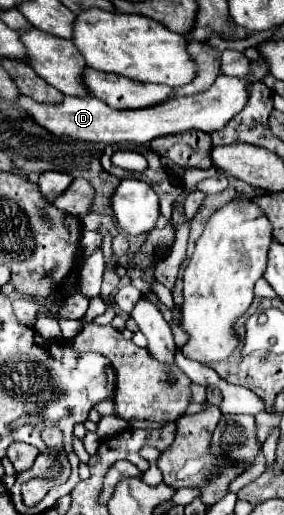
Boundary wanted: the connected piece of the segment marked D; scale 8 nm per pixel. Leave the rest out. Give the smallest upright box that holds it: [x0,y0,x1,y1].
[16,59,268,145]

